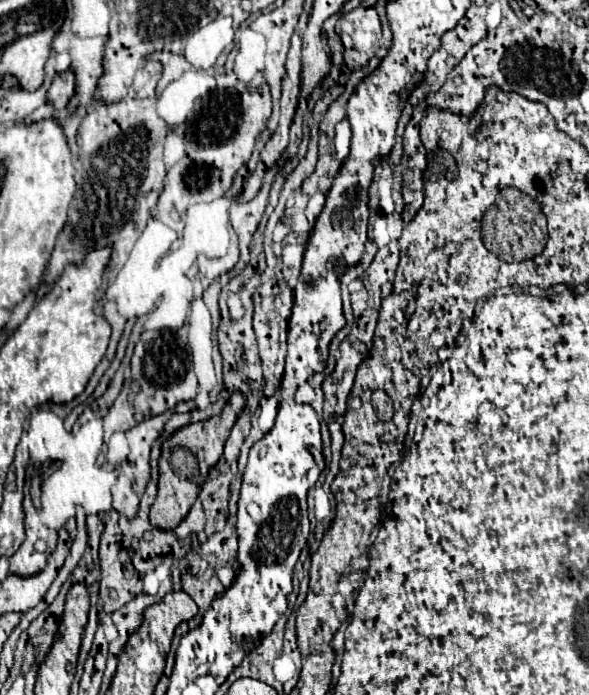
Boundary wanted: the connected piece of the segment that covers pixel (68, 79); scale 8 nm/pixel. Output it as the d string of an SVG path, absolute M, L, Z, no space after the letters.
M64 71L64 73L56 75L56 79L52 81L52 87L48 89L48 103L52 103L56 111L60 111L68 105L72 95L74 95L74 75L72 75L72 71Z

